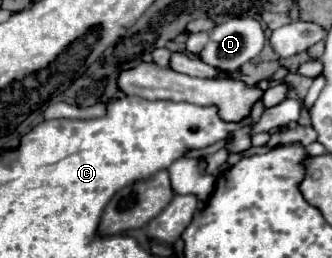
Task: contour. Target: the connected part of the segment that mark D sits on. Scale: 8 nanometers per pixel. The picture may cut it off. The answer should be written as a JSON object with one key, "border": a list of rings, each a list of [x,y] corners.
{"border":[[[231,18],[215,26],[201,54],[189,54],[221,72],[233,72],[259,56],[265,44],[263,28],[255,18]]]}

